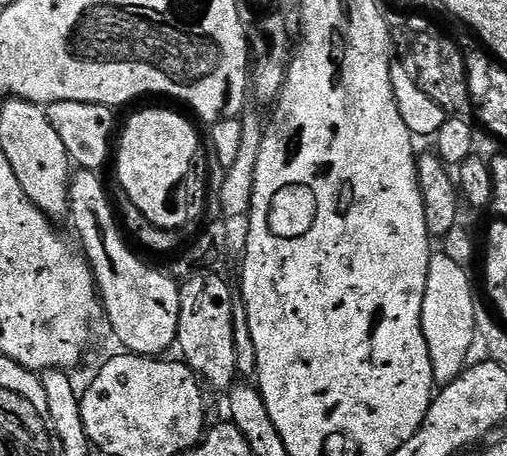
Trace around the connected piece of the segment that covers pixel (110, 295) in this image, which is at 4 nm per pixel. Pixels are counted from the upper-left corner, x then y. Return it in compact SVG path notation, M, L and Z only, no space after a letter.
M81 169L72 174L69 182L69 217L81 236L80 244L93 269L101 304L105 306L108 328L113 328L114 335L121 340L122 350L138 353L140 357L168 354L165 352L177 344L180 284L176 280L173 282L167 274L152 269L129 250L130 242L119 228L111 193L105 190L101 176L100 172L91 169Z

